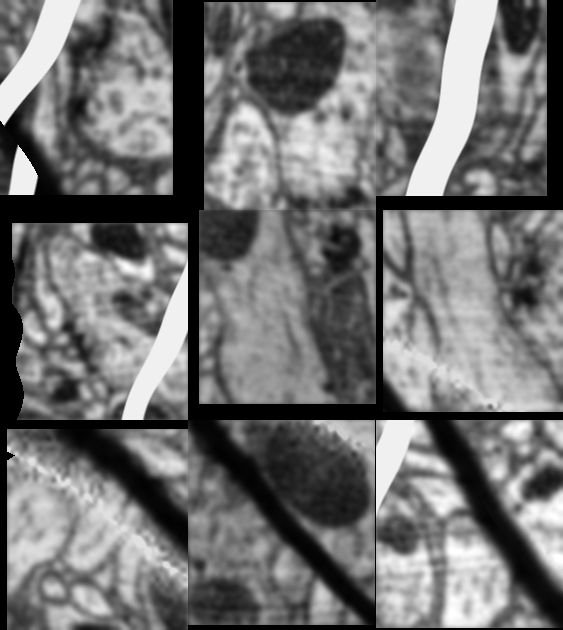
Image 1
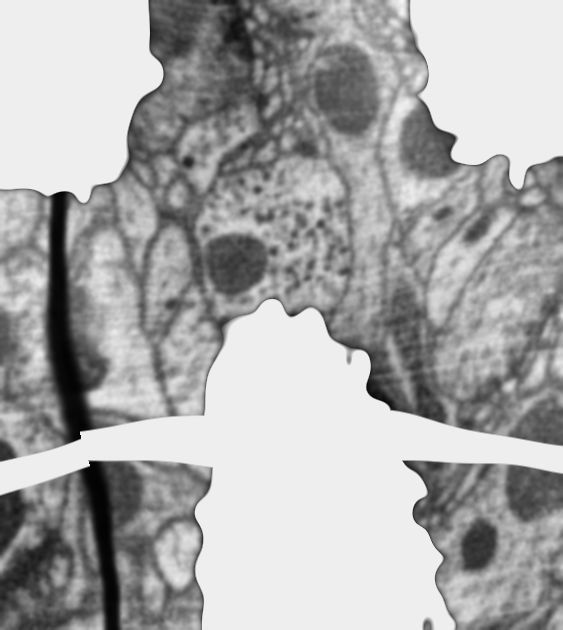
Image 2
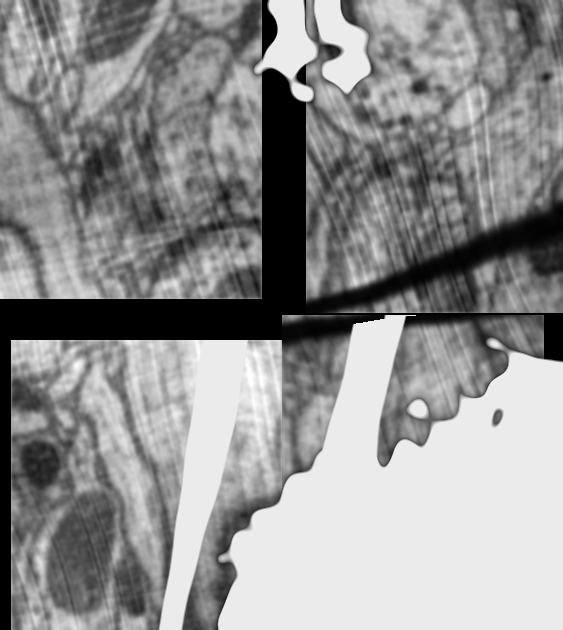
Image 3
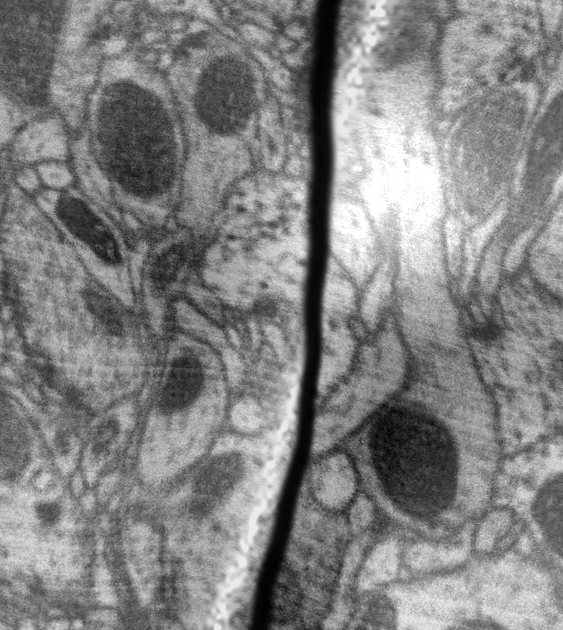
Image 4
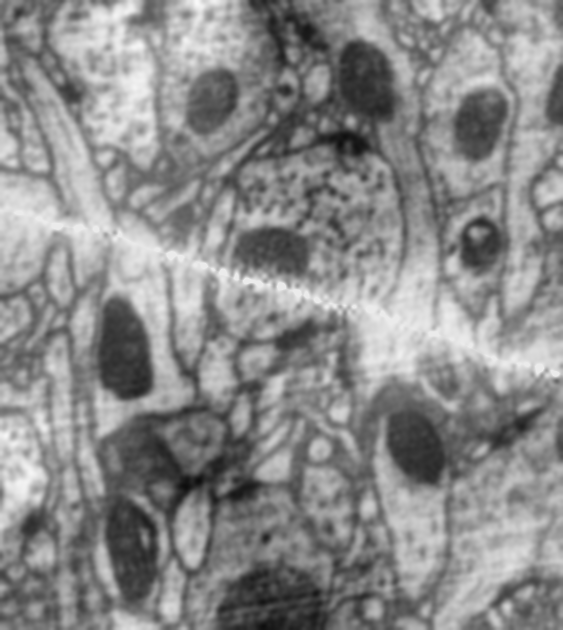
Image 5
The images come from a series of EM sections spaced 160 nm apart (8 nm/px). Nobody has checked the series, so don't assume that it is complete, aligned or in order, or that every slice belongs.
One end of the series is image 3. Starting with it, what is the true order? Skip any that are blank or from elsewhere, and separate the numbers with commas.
3, 1, 4, 2, 5

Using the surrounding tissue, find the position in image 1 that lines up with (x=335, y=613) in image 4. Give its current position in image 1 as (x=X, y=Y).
(x=306, y=608)

